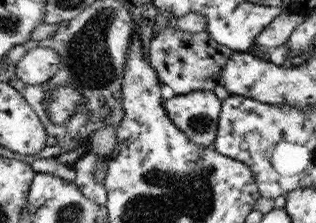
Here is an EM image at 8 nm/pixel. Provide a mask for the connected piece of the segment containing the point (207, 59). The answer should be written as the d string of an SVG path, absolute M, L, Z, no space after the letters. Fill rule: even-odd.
M169 26L152 39L147 55L152 67L160 74L161 83L169 86L175 95L181 96L204 87L213 91L219 85L222 68L234 52L232 48L211 38L206 30L198 33L183 32Z

